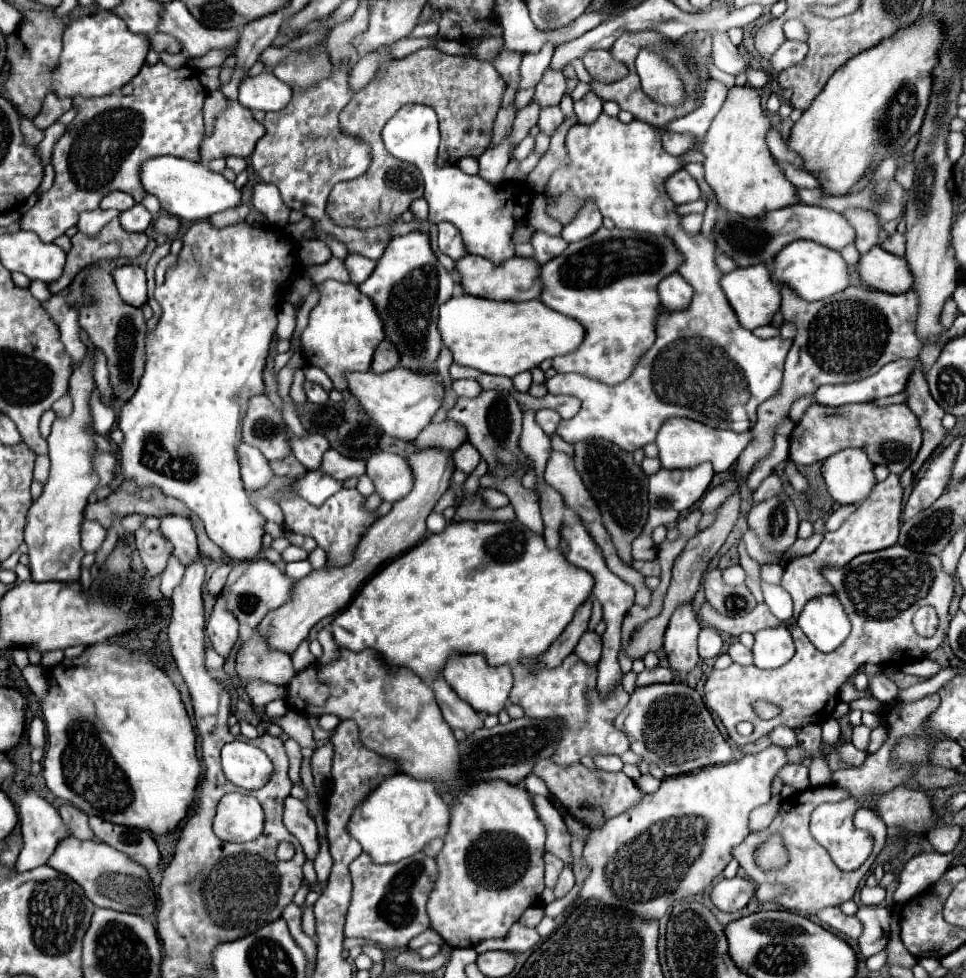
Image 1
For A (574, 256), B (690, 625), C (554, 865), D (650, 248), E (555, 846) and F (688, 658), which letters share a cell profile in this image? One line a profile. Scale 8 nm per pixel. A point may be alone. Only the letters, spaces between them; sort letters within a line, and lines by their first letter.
A D
B F
C
E

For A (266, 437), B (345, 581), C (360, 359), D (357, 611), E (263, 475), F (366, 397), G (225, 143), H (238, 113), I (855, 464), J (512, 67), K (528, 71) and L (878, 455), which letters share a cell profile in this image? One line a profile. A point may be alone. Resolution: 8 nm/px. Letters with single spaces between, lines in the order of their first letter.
A
B
C
D
E
F
G H
I
J
K
L

